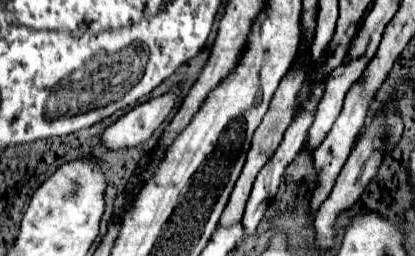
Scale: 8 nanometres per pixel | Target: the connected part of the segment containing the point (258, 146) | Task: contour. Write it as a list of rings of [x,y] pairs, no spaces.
[[[294,60],[292,66],[290,66],[290,72],[282,78],[280,86],[276,88],[274,98],[272,98],[272,102],[270,102],[270,108],[268,108],[264,120],[260,122],[260,126],[258,126],[256,132],[254,132],[252,148],[250,148],[250,152],[248,152],[244,170],[242,170],[240,180],[236,182],[236,186],[234,186],[234,190],[232,190],[230,202],[228,202],[228,206],[226,206],[226,210],[224,210],[222,218],[220,218],[220,224],[234,224],[234,222],[240,220],[240,216],[244,214],[244,204],[246,204],[246,200],[248,200],[248,196],[250,196],[250,188],[252,188],[252,184],[254,184],[256,174],[258,174],[260,168],[270,160],[272,152],[276,152],[276,148],[278,148],[278,144],[280,144],[280,138],[284,136],[286,128],[290,126],[290,122],[292,122],[292,118],[294,118],[294,112],[296,112],[296,96],[298,96],[298,92],[300,92],[300,84],[304,84],[304,80],[306,80],[306,68],[304,68],[298,60]]]

